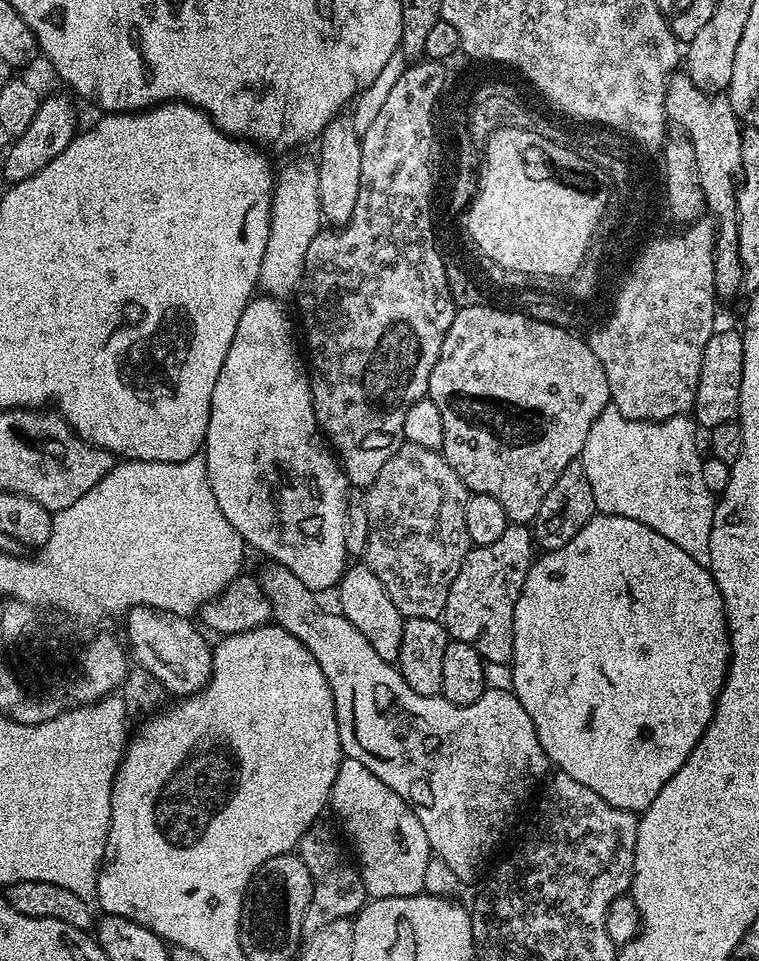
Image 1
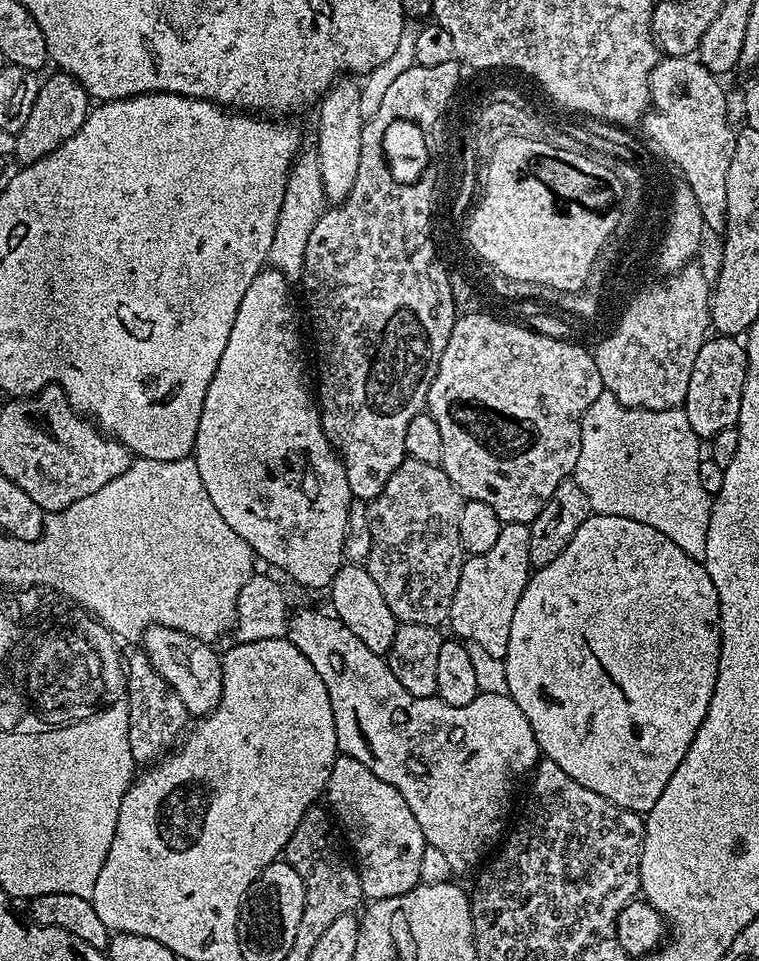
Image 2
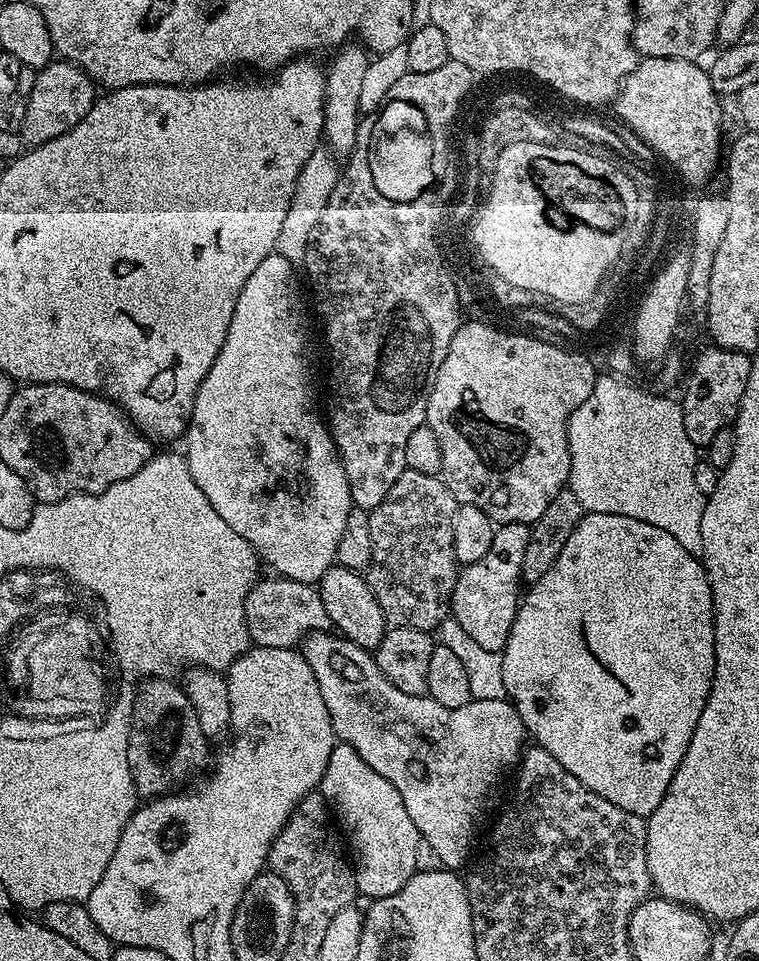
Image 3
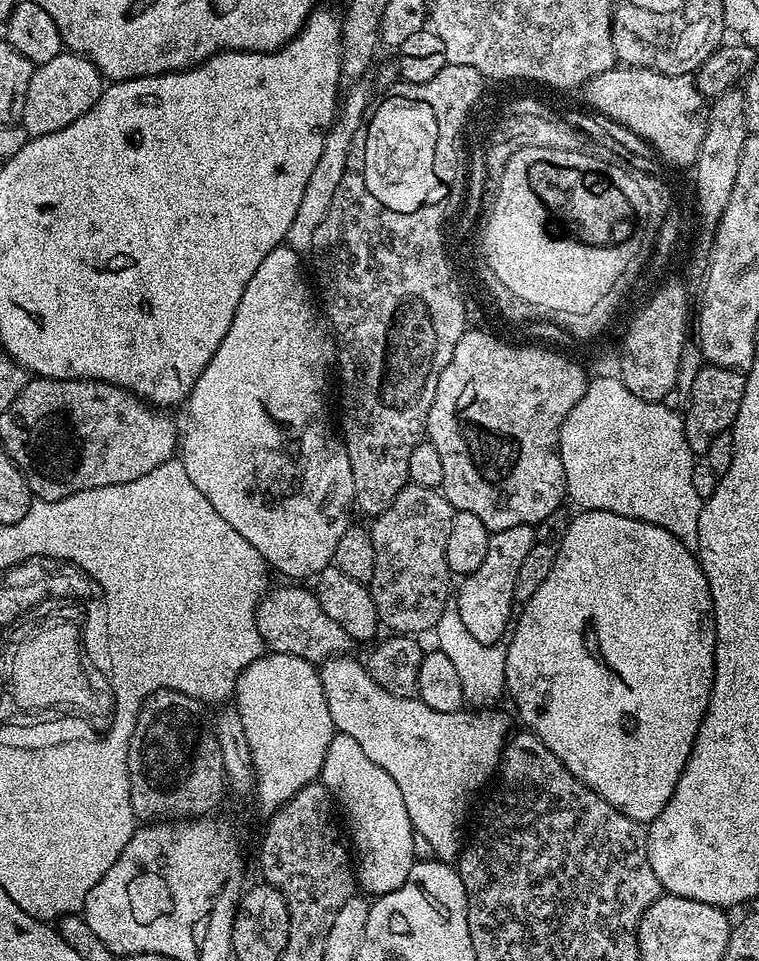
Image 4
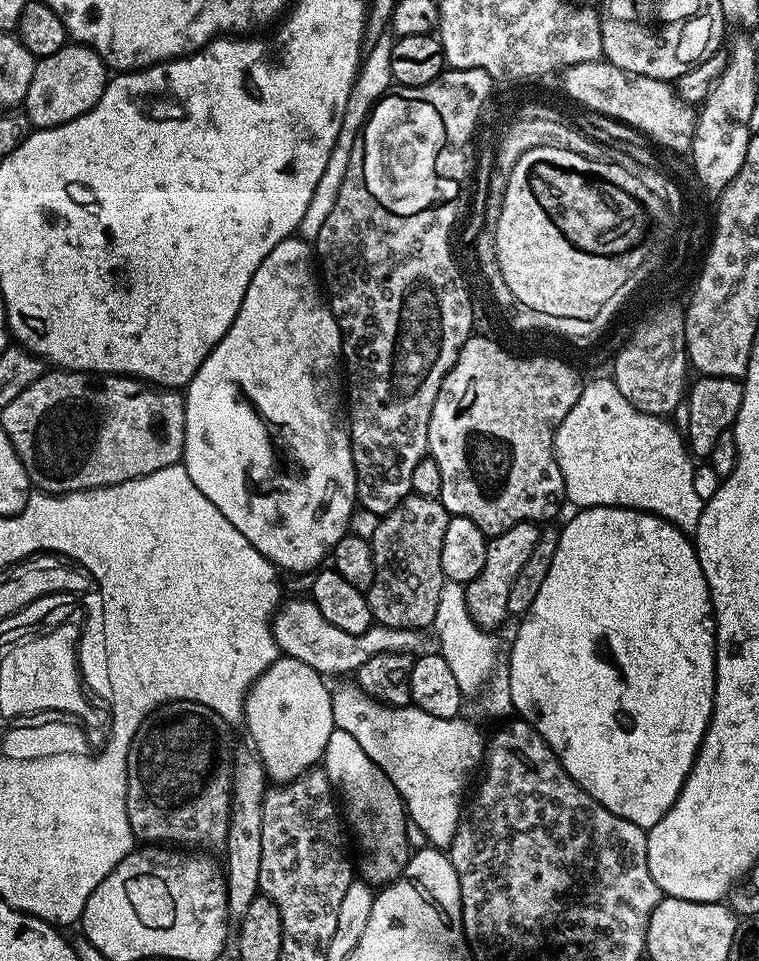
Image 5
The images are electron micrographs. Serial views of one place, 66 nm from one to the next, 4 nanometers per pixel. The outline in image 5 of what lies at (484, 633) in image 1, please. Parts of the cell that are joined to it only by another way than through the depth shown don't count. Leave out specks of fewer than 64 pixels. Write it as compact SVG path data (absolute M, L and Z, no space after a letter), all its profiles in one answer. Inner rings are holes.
M525 522L518 526L510 526L510 530L489 539L486 566L482 566L478 578L471 580L464 589L466 606L480 628L496 630L504 619L509 619L510 586L514 586L514 578L518 578L526 558L534 554L534 546L538 546L540 534L541 529L535 523Z

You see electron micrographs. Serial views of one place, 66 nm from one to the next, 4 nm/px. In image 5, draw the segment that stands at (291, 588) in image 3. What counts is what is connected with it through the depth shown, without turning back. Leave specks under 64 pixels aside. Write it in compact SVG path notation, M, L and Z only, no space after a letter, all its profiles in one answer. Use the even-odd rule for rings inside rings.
M288 598L277 608L272 617L272 633L281 653L290 658L298 658L298 662L306 662L325 678L340 676L343 672L355 674L362 662L370 662L379 652L415 653L420 644L421 633L414 628L386 628L373 626L362 634L346 634L346 630L338 630L338 626L330 626L326 618L322 618L322 610L311 598Z

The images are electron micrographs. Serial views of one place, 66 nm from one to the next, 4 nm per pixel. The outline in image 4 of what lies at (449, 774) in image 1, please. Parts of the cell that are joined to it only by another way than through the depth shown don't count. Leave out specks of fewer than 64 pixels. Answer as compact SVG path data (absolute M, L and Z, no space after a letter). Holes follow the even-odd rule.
M341 654L333 659L323 661L323 663L319 665L318 671L320 674L320 681L322 682L322 690L326 694L326 706L330 706L330 718L332 719L333 729L342 734L350 734L350 738L354 738L354 742L358 742L358 746L362 746L363 752L367 754L377 766L382 766L382 770L386 770L386 774L390 774L390 778L394 778L394 782L398 782L398 790L402 790L402 802L406 802L406 814L410 814L412 828L416 831L417 836L426 838L426 842L430 842L433 857L445 862L455 861L462 851L460 827L464 824L464 815L468 812L468 803L471 802L472 795L474 795L491 776L493 779L493 777L497 775L500 767L500 761L504 754L504 746L510 739L507 718L504 717L502 713L496 712L500 710L439 712L438 710L430 710L430 706L426 706L418 698L390 694L390 690L386 690L382 687L382 685L373 678L367 667L365 667L361 661L359 664L359 662L352 657L352 654Z

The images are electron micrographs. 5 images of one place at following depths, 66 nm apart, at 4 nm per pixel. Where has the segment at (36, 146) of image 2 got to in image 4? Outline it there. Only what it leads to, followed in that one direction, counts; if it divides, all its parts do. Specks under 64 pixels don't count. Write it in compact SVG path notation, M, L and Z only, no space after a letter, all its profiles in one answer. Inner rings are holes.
M61 50L50 62L35 65L30 78L30 90L26 90L26 106L22 110L22 127L29 137L54 134L54 130L62 130L70 126L70 122L78 122L94 102L104 93L105 77L94 66L94 62L77 52Z

